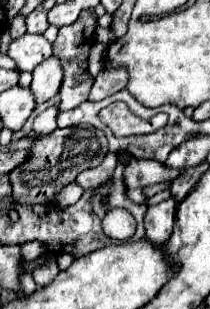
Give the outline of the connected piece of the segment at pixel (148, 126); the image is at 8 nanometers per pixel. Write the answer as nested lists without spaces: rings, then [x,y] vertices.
[[[114,102],[110,106],[106,106],[104,110],[100,110],[98,118],[112,128],[114,136],[124,138],[124,136],[132,136],[132,134],[148,134],[148,132],[156,132],[160,130],[168,116],[166,114],[156,114],[150,120],[144,120],[136,114],[132,114],[132,110],[124,104],[124,102]]]

